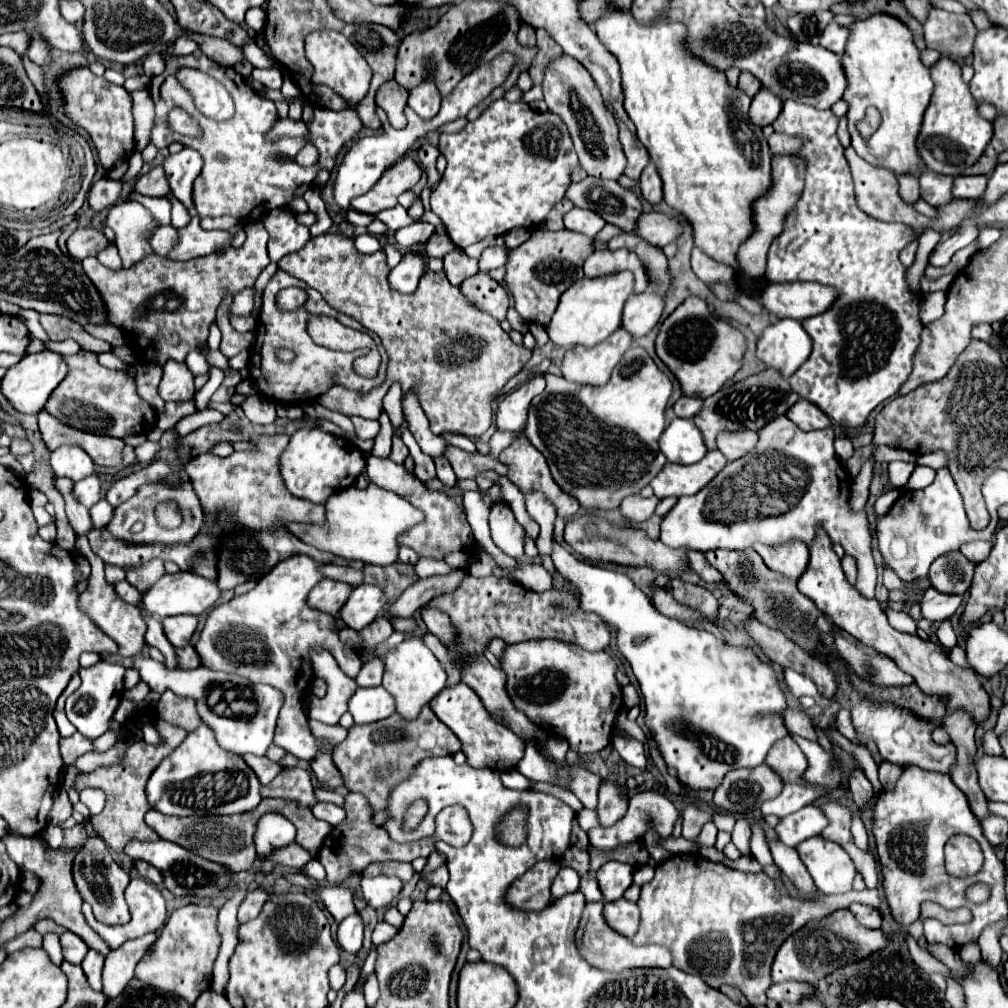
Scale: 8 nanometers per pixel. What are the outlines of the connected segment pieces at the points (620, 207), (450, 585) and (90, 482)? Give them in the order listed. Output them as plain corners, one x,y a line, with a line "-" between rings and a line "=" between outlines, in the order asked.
585,177
573,183
565,197
577,207
599,213
607,223
631,233
637,229
637,221
643,215
641,197
631,189
621,187
617,181
605,181
597,177
=
457,569
457,571
451,571
449,575
419,579
391,605
387,615
389,617
411,617
415,609
421,609
435,597
439,597
443,593
453,593
461,585
463,577
467,577
467,575
469,573
465,569
=
93,473
81,481
75,483
75,497
79,503
83,503
85,507
93,507
101,497
103,497
103,489
101,489
101,479

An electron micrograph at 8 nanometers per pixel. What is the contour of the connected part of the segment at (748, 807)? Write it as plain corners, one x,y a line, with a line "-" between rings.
757,765
753,769
735,769
727,773
723,783
715,789
715,803
735,815
761,819
759,807
769,797
777,797
781,789
781,777
767,765

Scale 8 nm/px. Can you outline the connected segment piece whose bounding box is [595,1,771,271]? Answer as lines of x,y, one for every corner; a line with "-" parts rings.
607,1
603,5
603,13
595,25
595,33
599,37
599,41
617,57
619,65
621,65
621,81
623,81
623,93
625,93
625,111
629,115
629,119
635,123
637,127
637,137
639,141
647,147
653,163
657,165
657,171
663,179
663,193
665,193
665,201
667,205
671,205
673,209
677,209
679,213
683,213
695,231
695,245
711,255
713,259
727,263
731,267
735,267
737,271
737,261
735,261
735,253
737,247
741,245
741,241
745,241
747,235
751,235
753,229
753,221
751,221
751,203
761,197
769,185
771,185
771,157
769,157
769,145
767,139
763,137
763,131
759,125
753,125
749,119
749,105
751,105
751,97
747,97
747,93
743,93
743,89
729,85
727,75
719,73
719,69
711,69
705,61
699,61
699,57
695,57
689,47
687,47
687,27
683,23
673,23
667,19
667,13
661,13
651,25
639,25
639,21
633,19
633,13
627,9
619,9
613,5
613,1

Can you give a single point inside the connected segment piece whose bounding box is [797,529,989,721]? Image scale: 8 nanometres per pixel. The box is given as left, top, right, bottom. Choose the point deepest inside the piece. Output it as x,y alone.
824,583

